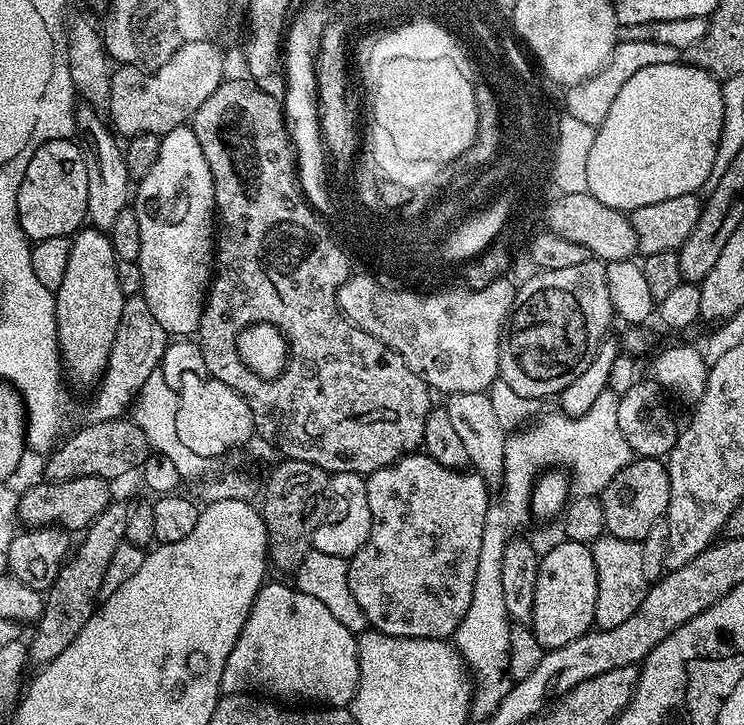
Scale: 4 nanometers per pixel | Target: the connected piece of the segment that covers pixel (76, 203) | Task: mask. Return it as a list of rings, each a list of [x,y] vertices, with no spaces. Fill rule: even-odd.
[[[72,138],[46,142],[34,150],[34,158],[30,158],[30,166],[26,166],[24,181],[18,190],[18,216],[20,229],[29,241],[71,237],[85,223],[88,161],[83,147],[76,142]]]

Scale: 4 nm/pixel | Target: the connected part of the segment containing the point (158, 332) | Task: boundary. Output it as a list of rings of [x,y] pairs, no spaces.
[[[143,295],[127,297],[116,331],[116,341],[110,350],[108,369],[104,371],[98,385],[100,393],[92,404],[93,410],[96,411],[96,420],[118,419],[131,409],[138,390],[142,390],[142,382],[146,382],[146,378],[150,378],[150,374],[159,369],[169,343],[168,333],[162,330],[162,326],[158,326],[158,321],[150,311],[150,306],[146,306]]]

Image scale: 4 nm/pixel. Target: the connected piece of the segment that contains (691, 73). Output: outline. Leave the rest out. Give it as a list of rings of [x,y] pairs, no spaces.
[[[683,62],[674,65],[646,66],[627,79],[610,105],[605,120],[595,129],[596,137],[586,163],[586,179],[592,183],[594,198],[606,206],[631,214],[638,206],[654,206],[666,198],[696,194],[710,178],[714,154],[722,130],[721,81],[706,70]]]

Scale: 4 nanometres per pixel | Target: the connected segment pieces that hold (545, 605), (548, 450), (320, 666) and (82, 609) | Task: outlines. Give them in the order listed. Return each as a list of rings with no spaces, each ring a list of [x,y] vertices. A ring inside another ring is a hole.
[[[561,539],[548,553],[540,556],[538,566],[538,586],[534,586],[534,614],[530,621],[532,636],[547,650],[566,646],[566,642],[574,642],[574,638],[582,638],[587,632],[593,631],[596,615],[594,606],[598,598],[598,578],[594,570],[592,549],[587,544],[579,544],[573,540]]]
[[[612,392],[598,394],[594,406],[579,417],[555,414],[539,417],[530,425],[505,437],[506,449],[503,455],[504,474],[496,493],[489,499],[486,524],[492,520],[504,520],[504,533],[511,537],[520,520],[529,519],[532,489],[528,482],[534,468],[548,462],[558,462],[571,478],[577,495],[597,496],[604,492],[619,470],[624,469],[634,458],[632,448],[622,435],[618,425],[618,402],[620,397]]]
[[[265,583],[260,589],[260,593],[254,598],[254,606],[246,618],[246,626],[242,626],[242,634],[238,634],[238,642],[234,642],[234,650],[230,650],[230,658],[226,658],[226,670],[222,670],[222,681],[226,682],[226,692],[229,696],[243,696],[245,694],[263,694],[268,698],[280,698],[276,696],[285,696],[285,701],[296,702],[292,700],[309,700],[309,705],[323,706],[325,708],[348,708],[351,705],[354,694],[358,690],[358,678],[360,677],[360,667],[358,666],[358,646],[356,645],[357,633],[346,630],[318,598],[310,598],[310,594],[302,594],[300,589],[295,586],[287,588],[284,584]]]
[[[111,501],[85,531],[86,536],[76,554],[76,560],[69,561],[61,568],[58,578],[46,593],[44,613],[37,621],[36,634],[28,644],[28,655],[33,665],[43,666],[58,658],[58,654],[66,650],[96,611],[96,594],[105,583],[106,572],[116,548],[125,541],[131,509],[130,504]]]

